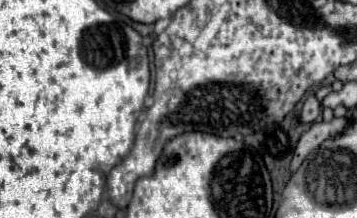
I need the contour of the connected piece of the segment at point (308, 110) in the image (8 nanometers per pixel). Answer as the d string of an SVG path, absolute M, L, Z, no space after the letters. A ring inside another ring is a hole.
M307 96L303 108L301 108L301 122L313 124L321 116L321 102L315 96Z

